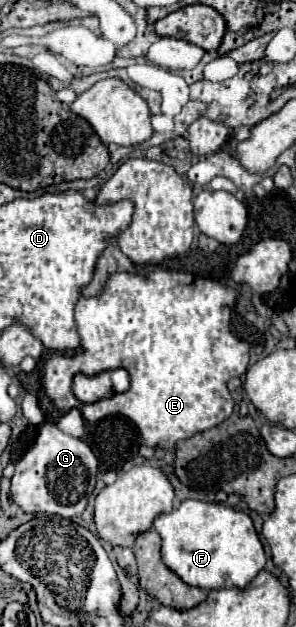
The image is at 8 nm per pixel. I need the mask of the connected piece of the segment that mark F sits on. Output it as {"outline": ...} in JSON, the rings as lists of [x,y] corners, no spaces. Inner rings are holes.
{"outline":[[[184,500],[176,510],[158,516],[154,530],[162,536],[162,562],[188,586],[206,590],[244,588],[266,564],[252,518],[228,504]]]}

